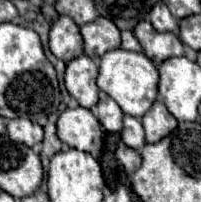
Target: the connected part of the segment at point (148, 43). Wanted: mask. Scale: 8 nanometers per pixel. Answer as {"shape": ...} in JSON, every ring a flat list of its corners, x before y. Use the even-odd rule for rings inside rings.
{"shape":[[142,20,138,22,138,26,132,30,134,36,138,38,144,54,158,66,162,64,166,58,172,56,184,56,184,44,180,42,180,38,172,32,156,32,150,22]]}

